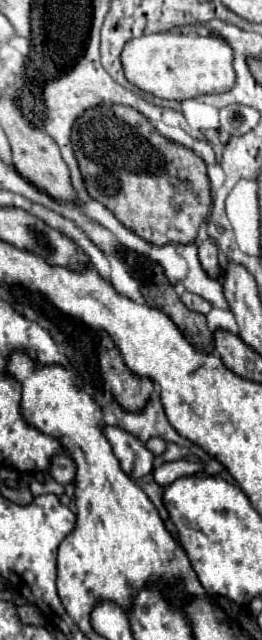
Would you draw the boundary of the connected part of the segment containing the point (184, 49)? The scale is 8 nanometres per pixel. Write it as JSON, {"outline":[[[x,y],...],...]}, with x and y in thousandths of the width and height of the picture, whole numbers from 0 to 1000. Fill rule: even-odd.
{"outline":[[[656,48],[504,61],[473,73],[466,102],[481,123],[542,142],[634,158],[702,158],[763,148],[878,142],[901,130],[885,89],[893,83],[863,64]]]}

